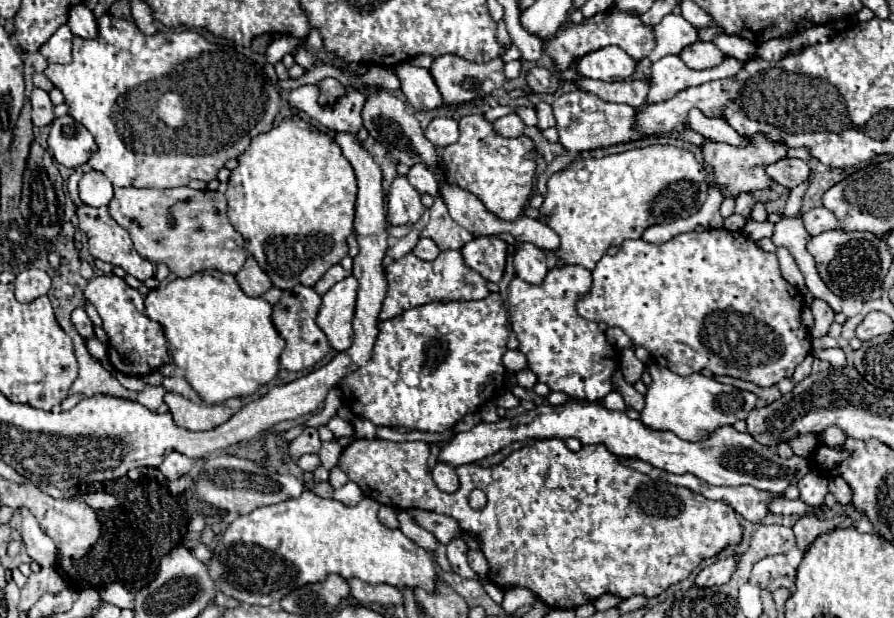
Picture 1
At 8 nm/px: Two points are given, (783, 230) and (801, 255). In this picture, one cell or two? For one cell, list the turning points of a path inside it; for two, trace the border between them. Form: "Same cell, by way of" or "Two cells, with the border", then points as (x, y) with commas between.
Same cell, by way of (794, 241)

